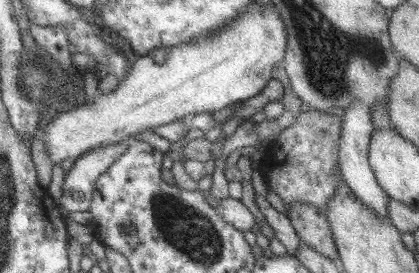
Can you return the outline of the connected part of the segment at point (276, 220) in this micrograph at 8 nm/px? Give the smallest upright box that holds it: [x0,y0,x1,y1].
[254,187,300,257]

